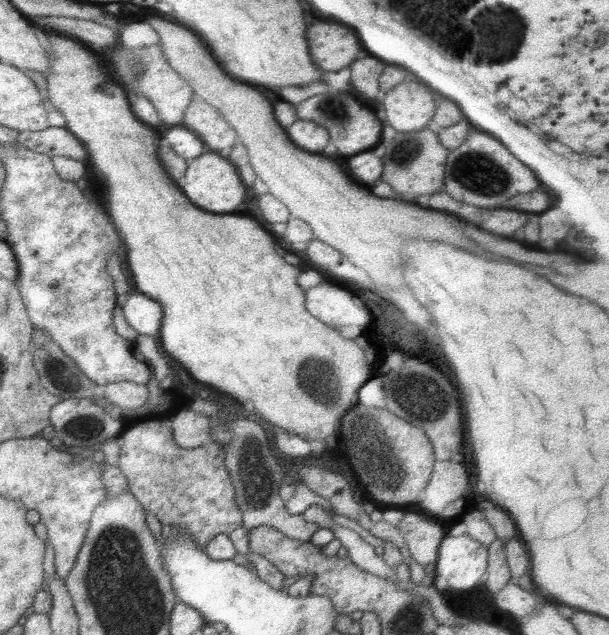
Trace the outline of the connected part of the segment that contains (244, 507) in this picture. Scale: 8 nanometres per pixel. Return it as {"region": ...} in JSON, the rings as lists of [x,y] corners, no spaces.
{"region":[[[230,417],[230,421],[226,421],[226,423],[232,429],[232,439],[228,445],[224,445],[224,451],[226,451],[224,467],[228,469],[230,481],[234,485],[234,503],[236,503],[236,509],[242,513],[242,527],[246,531],[250,531],[260,525],[266,525],[266,527],[276,529],[278,533],[282,533],[288,539],[310,543],[310,539],[318,531],[318,527],[314,523],[306,523],[302,519],[302,515],[286,513],[284,501],[278,497],[278,487],[280,487],[284,473],[282,473],[278,461],[270,453],[266,435],[262,435],[264,433],[262,427],[266,427],[266,425],[252,417],[248,417],[248,419]]]}

